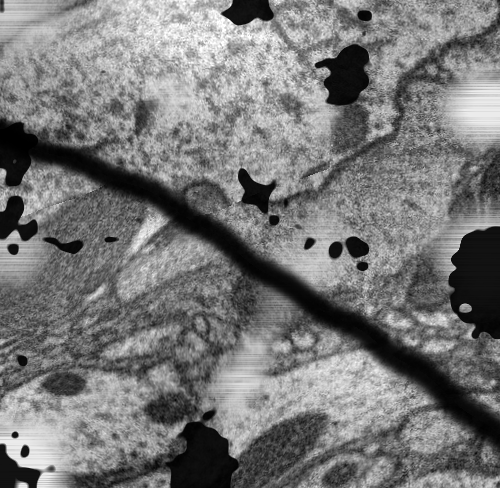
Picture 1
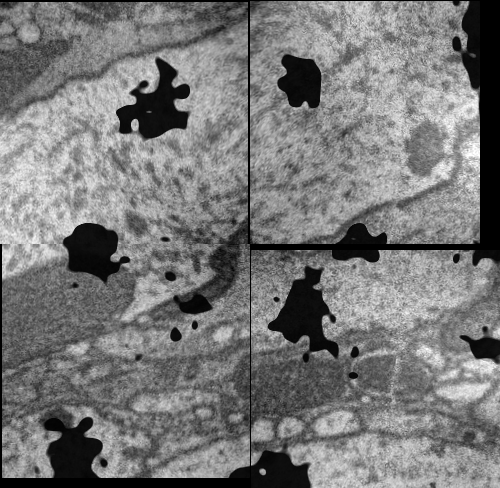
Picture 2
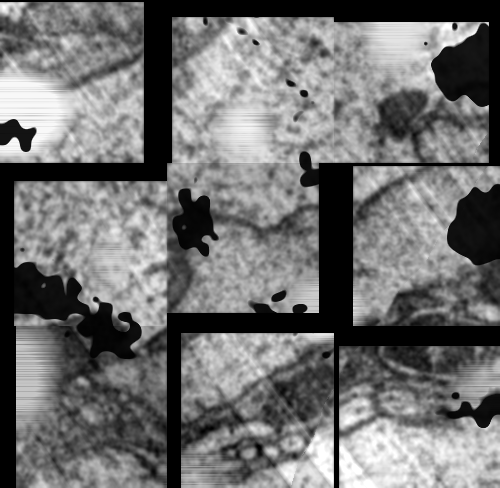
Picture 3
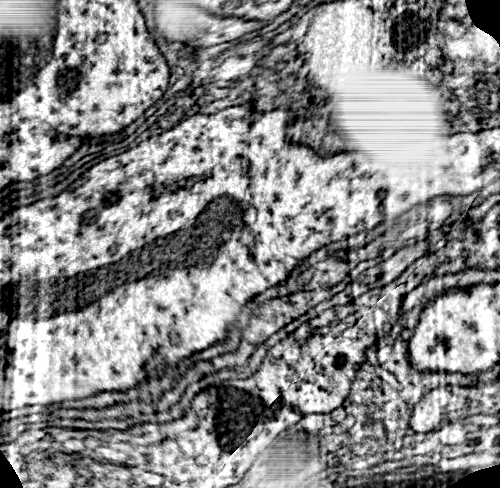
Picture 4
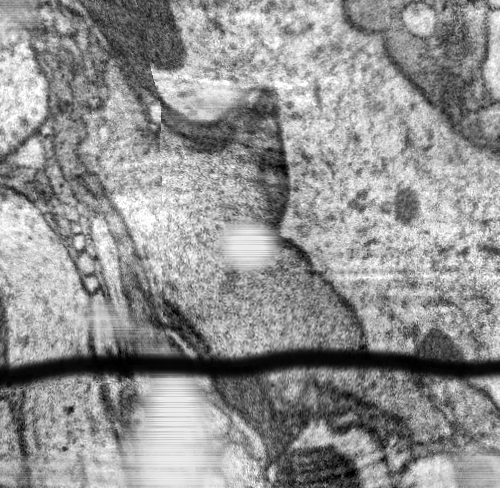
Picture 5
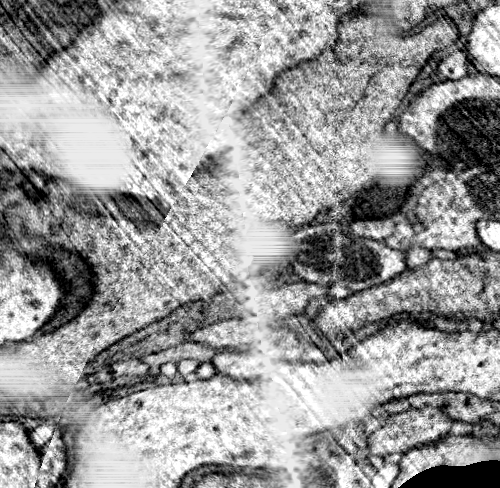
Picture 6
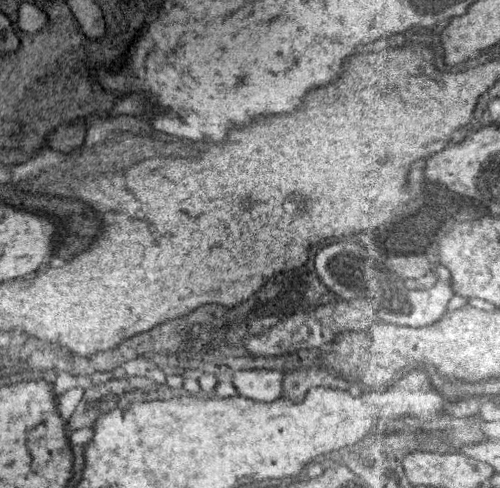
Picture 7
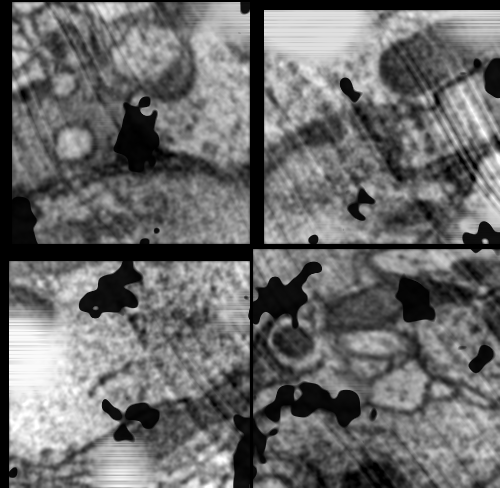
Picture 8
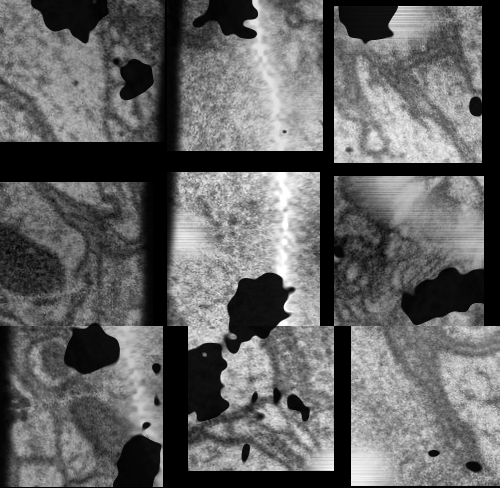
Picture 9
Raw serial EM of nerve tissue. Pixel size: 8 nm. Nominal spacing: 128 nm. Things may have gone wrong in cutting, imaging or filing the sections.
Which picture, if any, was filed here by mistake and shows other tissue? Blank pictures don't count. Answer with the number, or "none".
4

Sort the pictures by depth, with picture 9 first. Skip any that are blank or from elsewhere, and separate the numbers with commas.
9, 8, 7, 6, 5, 3, 2, 1

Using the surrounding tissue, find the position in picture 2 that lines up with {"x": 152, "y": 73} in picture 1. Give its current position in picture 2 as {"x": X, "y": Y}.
{"x": 239, "y": 129}

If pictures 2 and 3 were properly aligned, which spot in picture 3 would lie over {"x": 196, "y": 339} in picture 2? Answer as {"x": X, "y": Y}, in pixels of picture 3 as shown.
{"x": 206, "y": 379}

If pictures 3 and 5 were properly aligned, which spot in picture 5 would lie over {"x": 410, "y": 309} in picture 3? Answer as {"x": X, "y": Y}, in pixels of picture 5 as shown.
{"x": 186, "y": 344}

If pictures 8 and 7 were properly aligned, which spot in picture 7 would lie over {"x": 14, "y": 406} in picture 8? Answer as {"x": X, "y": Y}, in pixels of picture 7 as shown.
{"x": 49, "y": 297}

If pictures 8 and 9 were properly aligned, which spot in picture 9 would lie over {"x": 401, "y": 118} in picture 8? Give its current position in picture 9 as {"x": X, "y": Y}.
{"x": 454, "y": 69}

